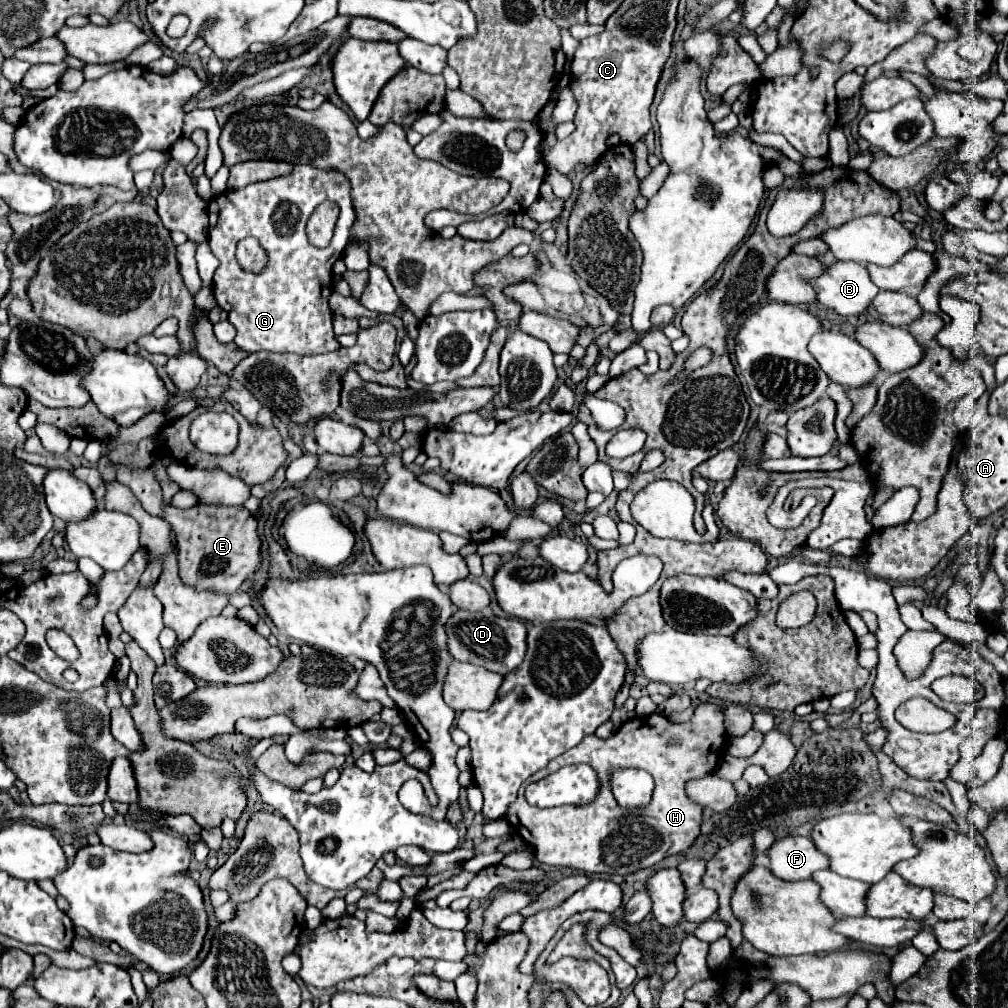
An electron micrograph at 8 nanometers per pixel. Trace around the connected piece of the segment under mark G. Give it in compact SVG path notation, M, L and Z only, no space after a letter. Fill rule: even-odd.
M294 166L288 176L254 182L242 190L222 192L208 204L208 218L210 218L208 242L210 242L212 252L220 260L220 266L214 274L214 296L216 296L218 306L228 312L228 320L234 324L238 332L234 338L234 344L240 350L244 352L260 352L260 350L294 352L294 354L308 356L308 354L326 354L326 352L334 352L342 348L332 332L332 312L328 308L328 298L332 294L332 266L342 256L342 250L348 244L350 226L354 224L356 214L352 208L348 180L340 172L324 172L312 166ZM324 200L336 202L340 208L340 216L338 216L330 246L316 248L308 242L306 222L316 210L316 206L322 204ZM246 236L256 236L262 248L270 256L268 268L258 276L252 276L252 272L246 272L244 268L240 268L234 256L236 242Z

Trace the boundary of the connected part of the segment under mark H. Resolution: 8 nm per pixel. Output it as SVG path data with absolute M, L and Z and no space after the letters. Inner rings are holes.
M700 704L694 712L694 718L686 724L674 724L668 718L654 716L654 714L632 718L624 726L620 726L608 740L600 740L594 734L586 736L576 748L570 748L568 752L564 752L564 756L558 756L556 760L550 760L548 768L542 768L540 772L532 774L522 784L518 798L508 808L506 816L512 824L518 822L532 834L532 838L534 838L532 846L536 848L536 858L542 864L550 864L556 868L576 868L576 870L584 870L584 872L592 872L592 874L620 874L620 876L650 868L666 856L684 852L698 838L702 808L688 800L688 796L684 792L684 782L688 782L690 778L702 778L702 776L714 772L714 768L718 764L718 756L720 756L718 752L724 746L724 736L726 736L724 716L720 712L720 706L716 706L716 704ZM580 762L592 764L602 782L602 792L598 794L598 798L592 804L580 806L580 808L576 808L576 806L534 808L526 802L525 788L530 782L536 782L536 780L560 770L566 764L580 764ZM620 768L640 768L640 770L646 770L652 774L652 778L656 780L656 788L654 788L652 804L648 808L624 810L616 804L616 800L612 796L612 788L610 788L610 772L620 770Z

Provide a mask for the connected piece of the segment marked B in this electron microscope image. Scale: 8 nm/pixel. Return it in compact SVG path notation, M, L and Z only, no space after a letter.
M834 262L820 278L812 282L820 304L842 316L864 314L878 294L868 270L856 262Z

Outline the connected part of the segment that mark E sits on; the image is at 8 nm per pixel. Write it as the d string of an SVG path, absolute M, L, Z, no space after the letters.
M118 464L116 468L116 478L118 482L126 484L136 498L142 502L144 510L150 512L152 516L164 518L178 542L178 560L180 560L180 576L186 584L194 588L206 588L206 590L216 590L216 592L236 592L242 582L252 576L260 564L260 536L258 536L258 520L254 518L252 512L248 512L242 506L192 506L186 510L174 508L172 504L164 504L164 496L160 490L160 484L156 482L152 470L130 470L124 464Z

